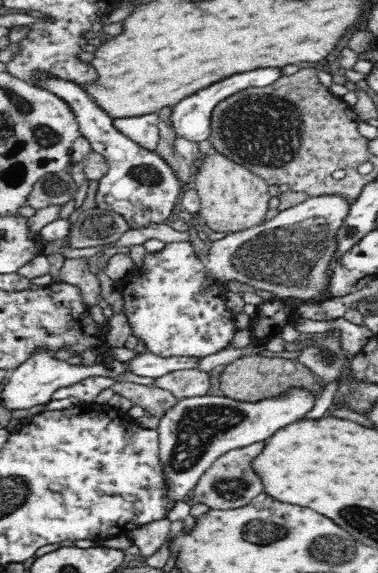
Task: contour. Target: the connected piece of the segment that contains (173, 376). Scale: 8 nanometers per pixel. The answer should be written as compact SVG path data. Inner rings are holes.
M195 368L165 373L155 379L153 385L169 391L179 400L207 395L210 387L207 372Z

